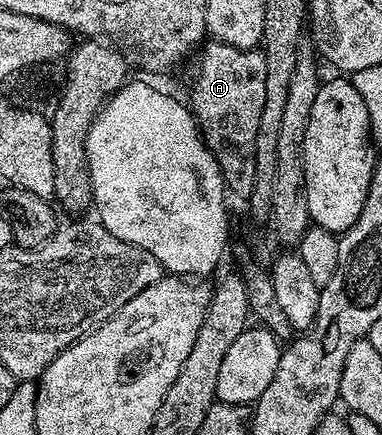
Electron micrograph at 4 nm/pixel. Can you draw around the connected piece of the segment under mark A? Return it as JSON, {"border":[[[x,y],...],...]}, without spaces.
{"border":[[[210,40],[201,47],[197,58],[198,67],[194,70],[194,79],[190,82],[190,98],[188,97],[190,113],[198,121],[202,139],[205,140],[206,147],[210,149],[220,168],[227,191],[233,197],[235,194],[242,200],[249,199],[256,184],[256,128],[260,128],[260,112],[264,112],[264,92],[268,76],[264,56],[258,48],[241,50],[223,42]]]}

